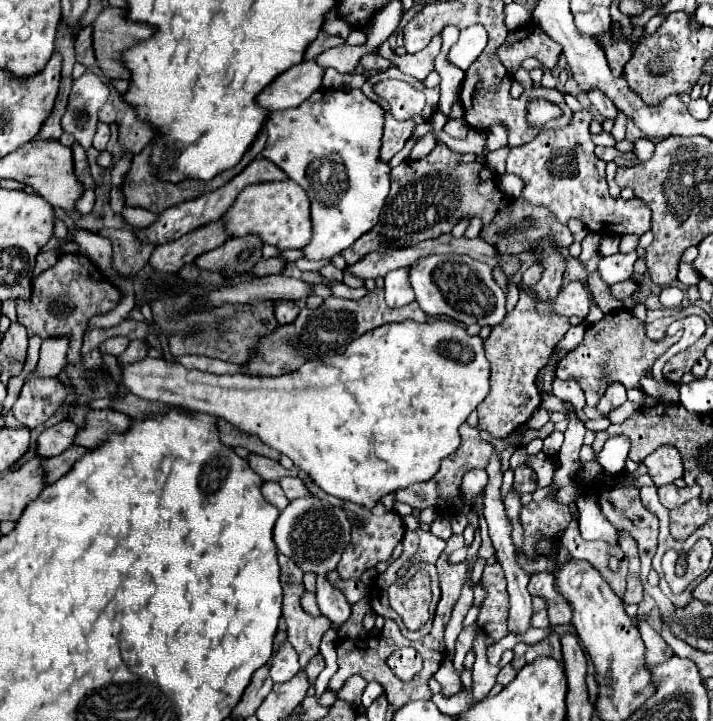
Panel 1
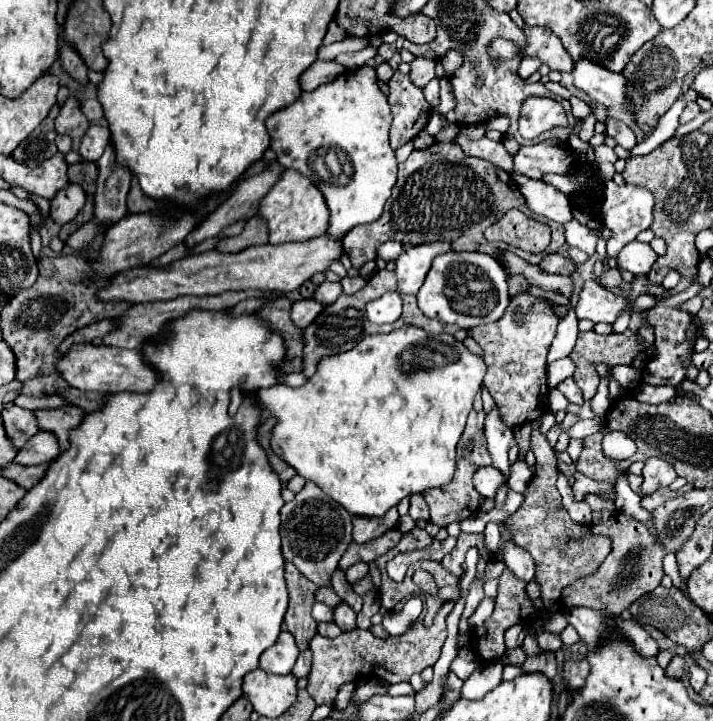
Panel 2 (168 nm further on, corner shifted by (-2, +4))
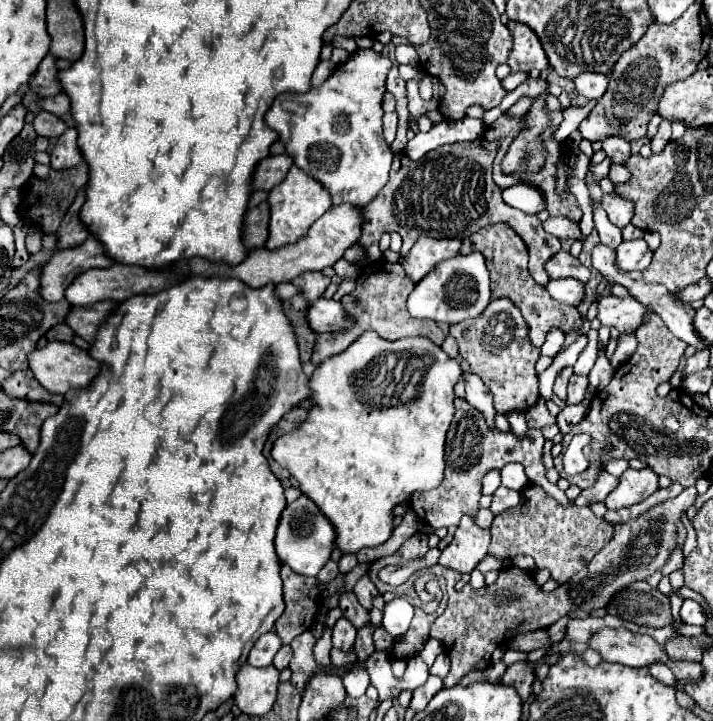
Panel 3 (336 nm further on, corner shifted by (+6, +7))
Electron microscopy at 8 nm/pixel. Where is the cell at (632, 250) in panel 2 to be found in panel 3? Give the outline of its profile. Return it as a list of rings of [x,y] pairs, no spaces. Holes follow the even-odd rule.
[[[643,239],[623,241],[617,247],[617,265],[623,271],[645,271],[653,259],[653,251]]]

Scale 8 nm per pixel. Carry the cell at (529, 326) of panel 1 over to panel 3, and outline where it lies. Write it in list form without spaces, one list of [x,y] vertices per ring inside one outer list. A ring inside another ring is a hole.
[[[507,297],[493,299],[487,309],[475,319],[451,325],[449,333],[459,343],[459,355],[489,387],[497,413],[507,415],[511,411],[527,411],[535,405],[535,401],[539,399],[535,363],[541,351],[529,343],[527,323],[523,321],[521,311]]]

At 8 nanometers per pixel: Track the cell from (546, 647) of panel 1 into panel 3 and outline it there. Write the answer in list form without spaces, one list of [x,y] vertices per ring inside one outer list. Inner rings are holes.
[[[513,663],[507,673],[501,677],[501,685],[511,685],[517,695],[521,697],[521,703],[525,703],[531,695],[531,683],[533,683],[533,667],[525,663]]]

